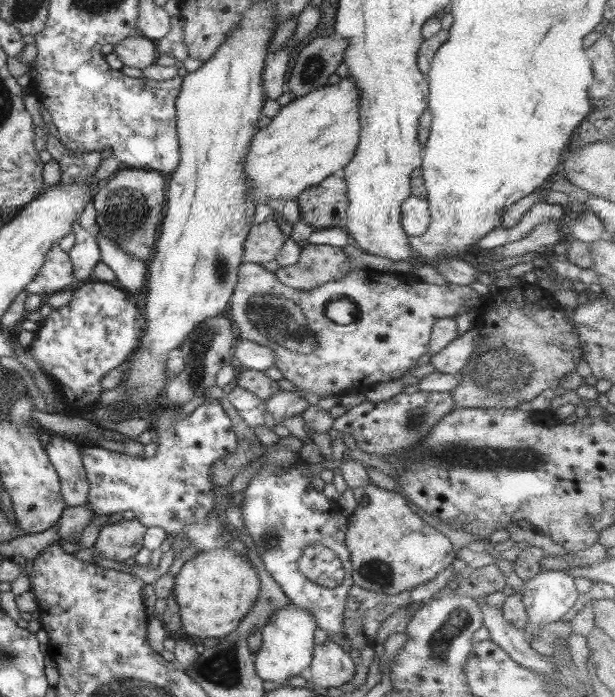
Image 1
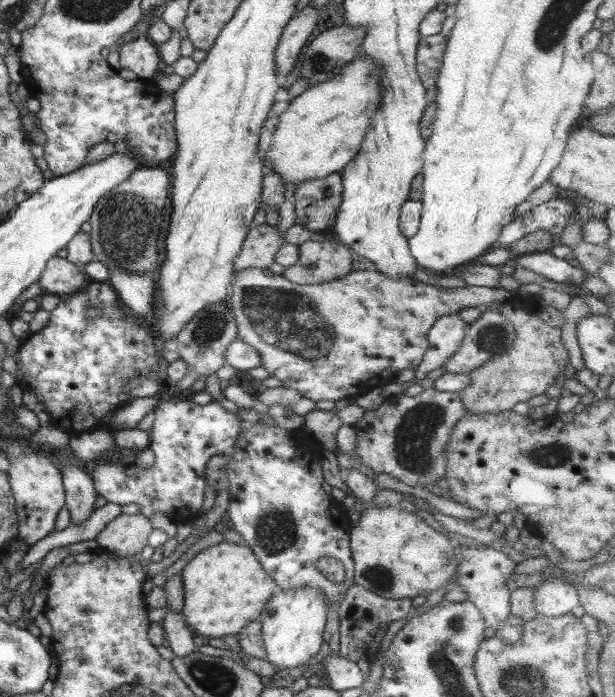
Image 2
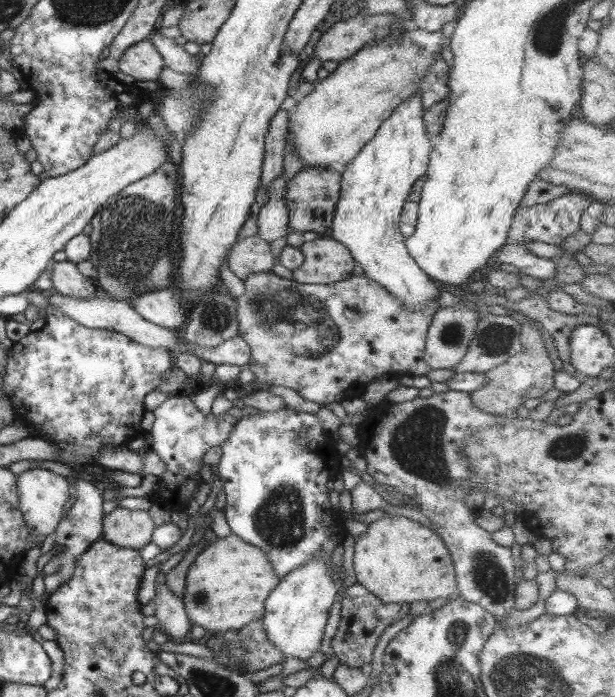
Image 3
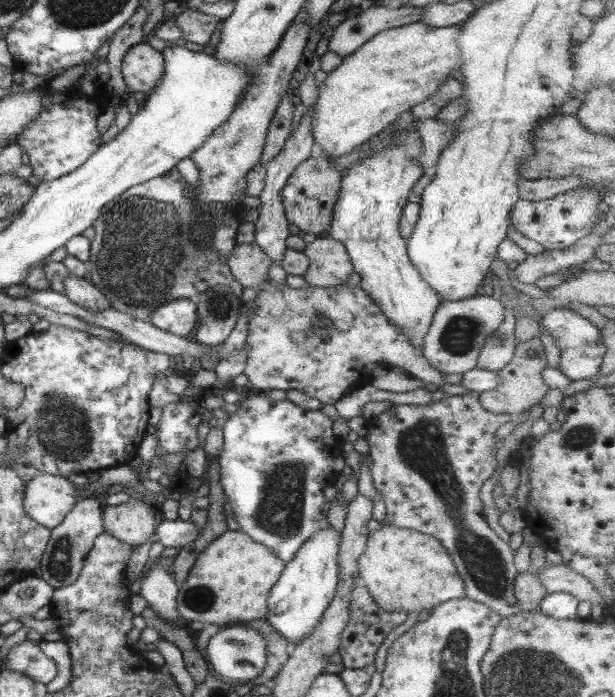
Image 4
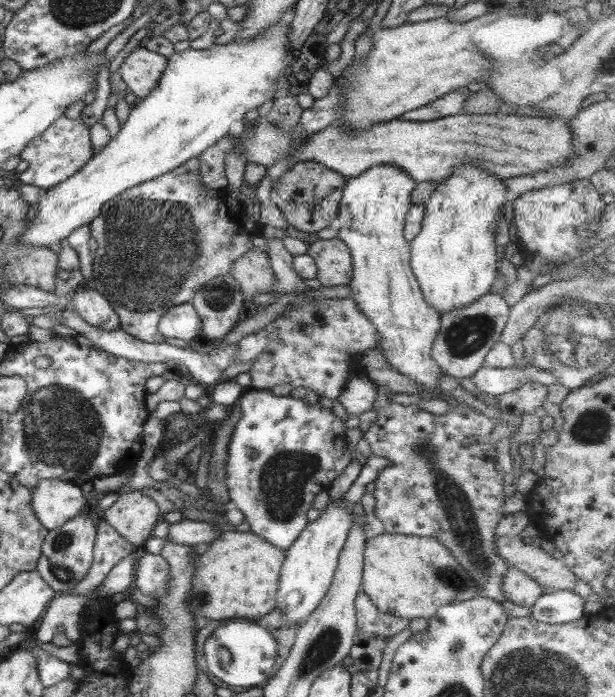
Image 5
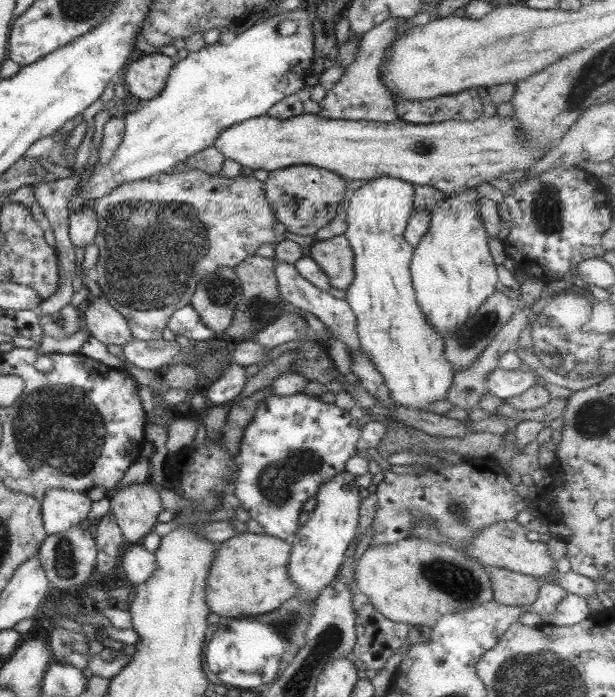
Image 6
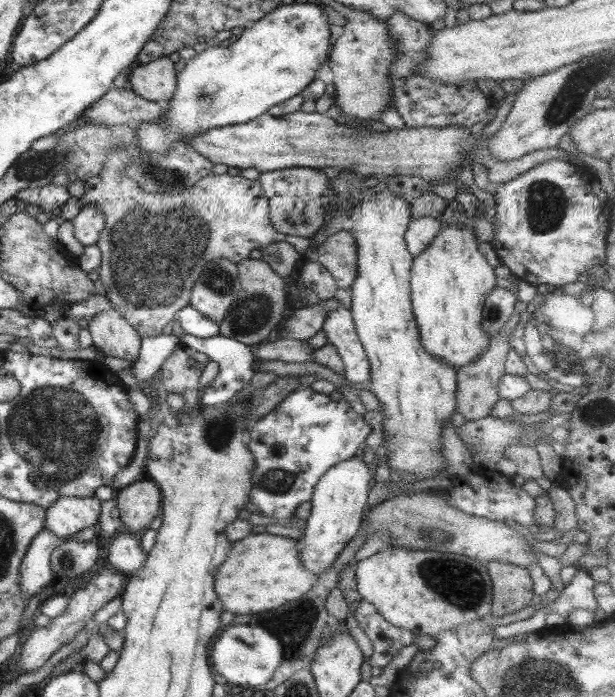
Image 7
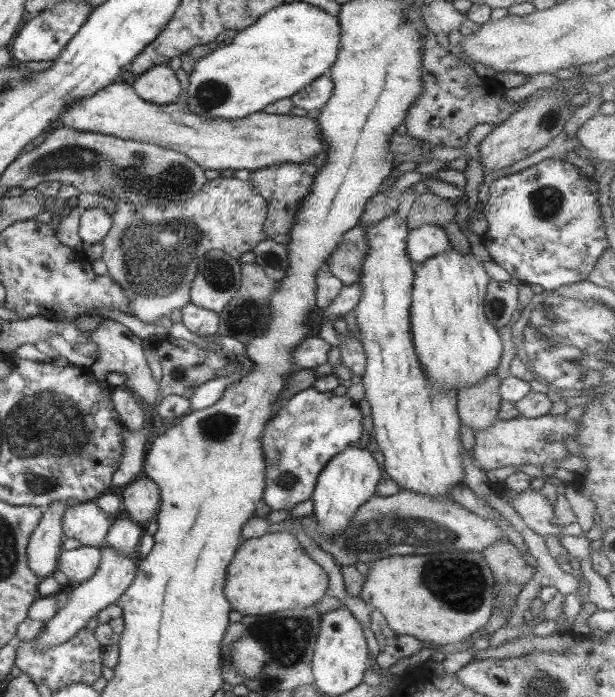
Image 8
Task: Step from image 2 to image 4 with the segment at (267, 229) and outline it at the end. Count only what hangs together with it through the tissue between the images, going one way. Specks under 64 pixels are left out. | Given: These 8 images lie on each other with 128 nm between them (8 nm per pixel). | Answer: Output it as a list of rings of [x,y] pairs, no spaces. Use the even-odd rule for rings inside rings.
[[[252,242],[235,244],[225,264],[240,288],[257,288],[268,279],[272,261]]]

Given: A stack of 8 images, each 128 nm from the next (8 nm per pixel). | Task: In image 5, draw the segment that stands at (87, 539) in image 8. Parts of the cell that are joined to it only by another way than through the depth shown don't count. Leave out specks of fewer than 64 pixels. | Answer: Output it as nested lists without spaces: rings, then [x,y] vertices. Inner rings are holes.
[[[43,479],[31,490],[31,510],[48,531],[81,513],[85,503],[79,486],[59,479]]]

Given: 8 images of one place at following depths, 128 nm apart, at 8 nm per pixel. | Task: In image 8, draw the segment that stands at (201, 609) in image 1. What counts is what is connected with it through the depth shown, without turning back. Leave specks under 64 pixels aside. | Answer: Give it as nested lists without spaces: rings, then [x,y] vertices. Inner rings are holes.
[[[266,532],[263,536],[245,540],[237,548],[231,564],[227,566],[223,594],[225,594],[231,610],[235,610],[243,616],[247,616],[247,614],[269,614],[269,612],[279,612],[279,610],[293,608],[293,606],[317,605],[319,598],[325,595],[327,580],[328,577],[323,568],[307,555],[297,542],[293,532]]]

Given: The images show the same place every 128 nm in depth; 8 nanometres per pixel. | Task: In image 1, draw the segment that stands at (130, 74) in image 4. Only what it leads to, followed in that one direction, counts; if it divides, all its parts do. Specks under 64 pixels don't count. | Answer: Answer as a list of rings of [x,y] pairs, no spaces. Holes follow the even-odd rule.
[[[127,37],[114,45],[116,54],[122,66],[141,69],[154,64],[157,57],[156,45],[145,37]]]

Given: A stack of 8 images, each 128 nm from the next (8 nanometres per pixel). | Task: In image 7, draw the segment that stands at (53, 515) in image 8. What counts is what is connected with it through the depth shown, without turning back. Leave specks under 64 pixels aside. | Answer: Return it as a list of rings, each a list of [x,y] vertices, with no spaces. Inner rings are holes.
[[[41,528],[31,540],[19,565],[19,590],[30,598],[50,584],[50,554],[60,539],[49,530]]]

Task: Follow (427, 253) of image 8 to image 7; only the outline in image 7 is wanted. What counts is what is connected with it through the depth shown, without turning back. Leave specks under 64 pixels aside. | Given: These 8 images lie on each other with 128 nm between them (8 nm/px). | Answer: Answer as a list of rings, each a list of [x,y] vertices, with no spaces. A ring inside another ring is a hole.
[[[422,216],[409,221],[407,230],[404,234],[406,249],[411,253],[412,258],[416,258],[419,253],[429,247],[433,237],[441,231],[439,218]]]

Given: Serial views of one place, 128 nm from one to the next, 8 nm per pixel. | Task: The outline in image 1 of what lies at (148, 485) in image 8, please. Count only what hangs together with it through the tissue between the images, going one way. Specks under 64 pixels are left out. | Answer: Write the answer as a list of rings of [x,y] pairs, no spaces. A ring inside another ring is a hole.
[[[135,518],[103,525],[92,544],[95,553],[101,558],[124,562],[133,558],[143,547],[143,533],[147,528]]]

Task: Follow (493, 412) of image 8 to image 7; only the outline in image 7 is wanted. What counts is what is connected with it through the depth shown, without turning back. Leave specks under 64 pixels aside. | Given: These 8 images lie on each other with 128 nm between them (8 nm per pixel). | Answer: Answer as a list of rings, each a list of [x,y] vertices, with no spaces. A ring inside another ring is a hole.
[[[497,334],[491,338],[491,343],[487,349],[469,365],[461,365],[456,369],[456,389],[455,389],[455,406],[456,412],[459,413],[465,421],[475,421],[486,418],[489,410],[498,401],[497,381],[503,376],[506,354],[509,352],[510,336]]]

